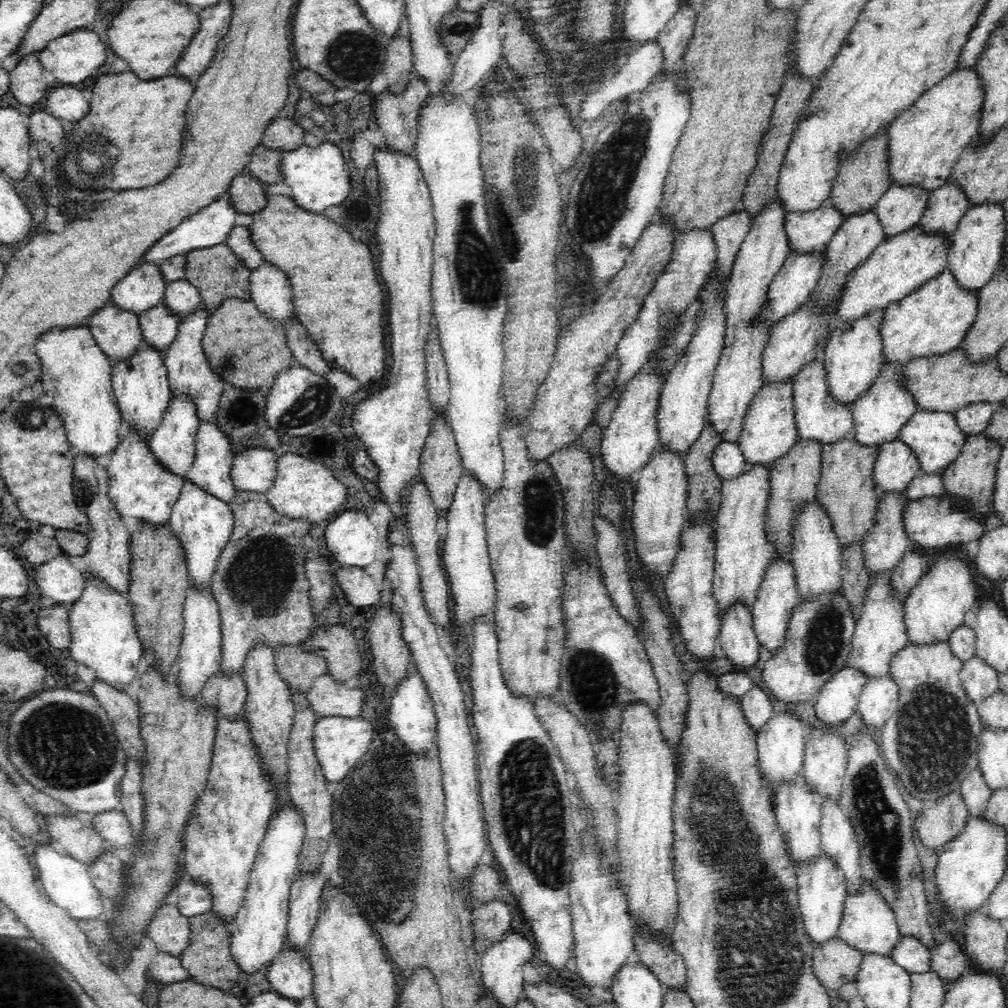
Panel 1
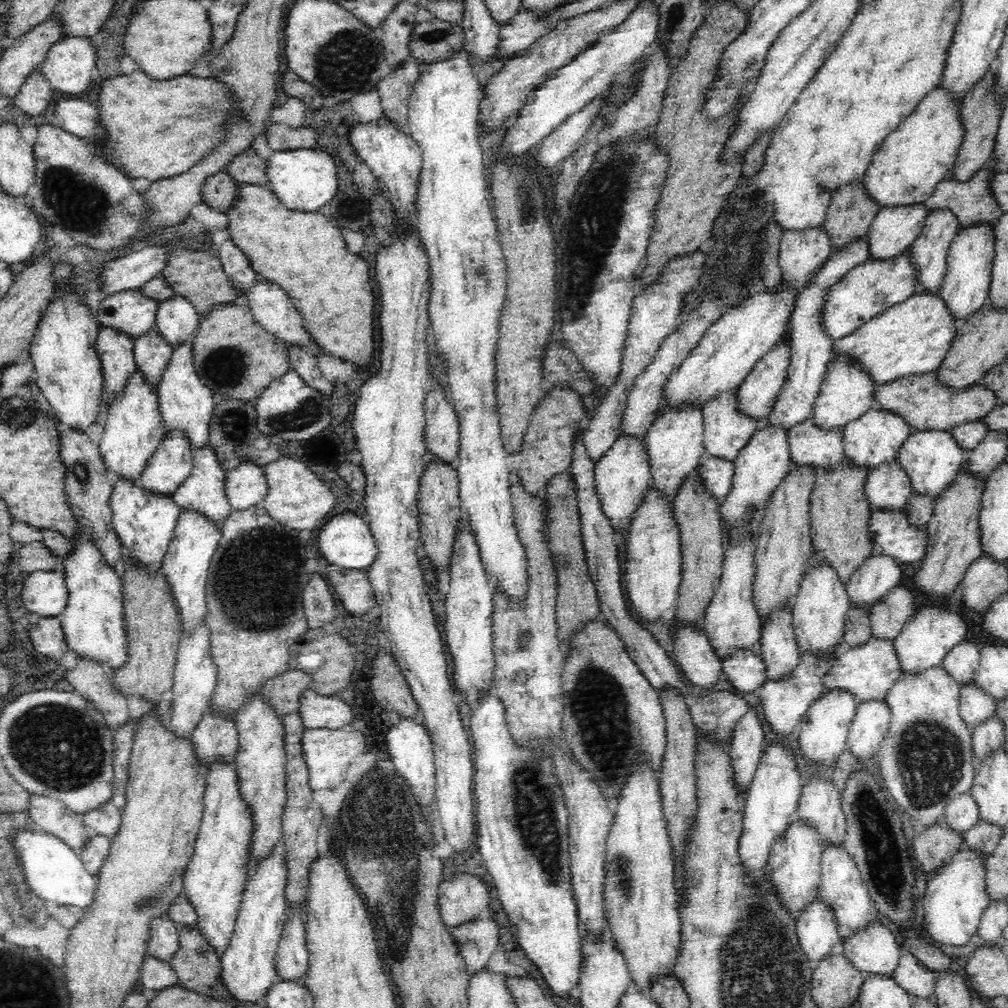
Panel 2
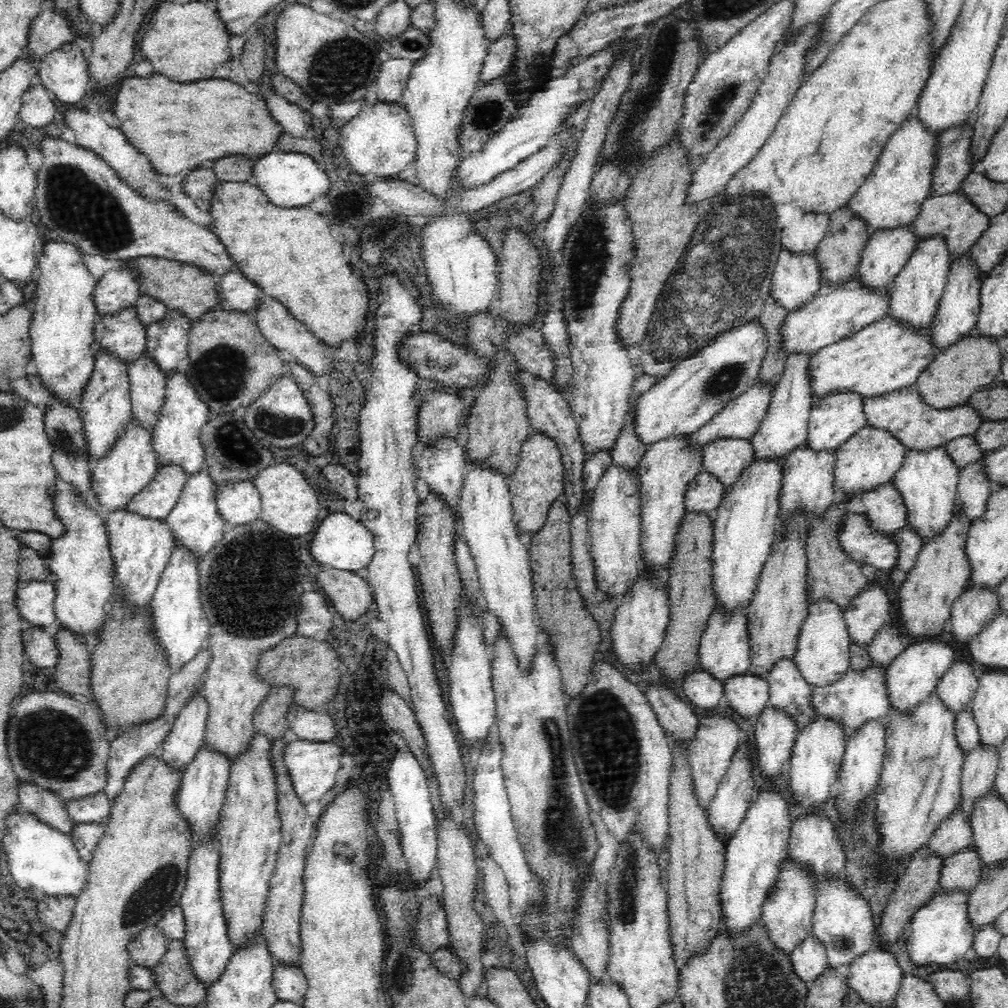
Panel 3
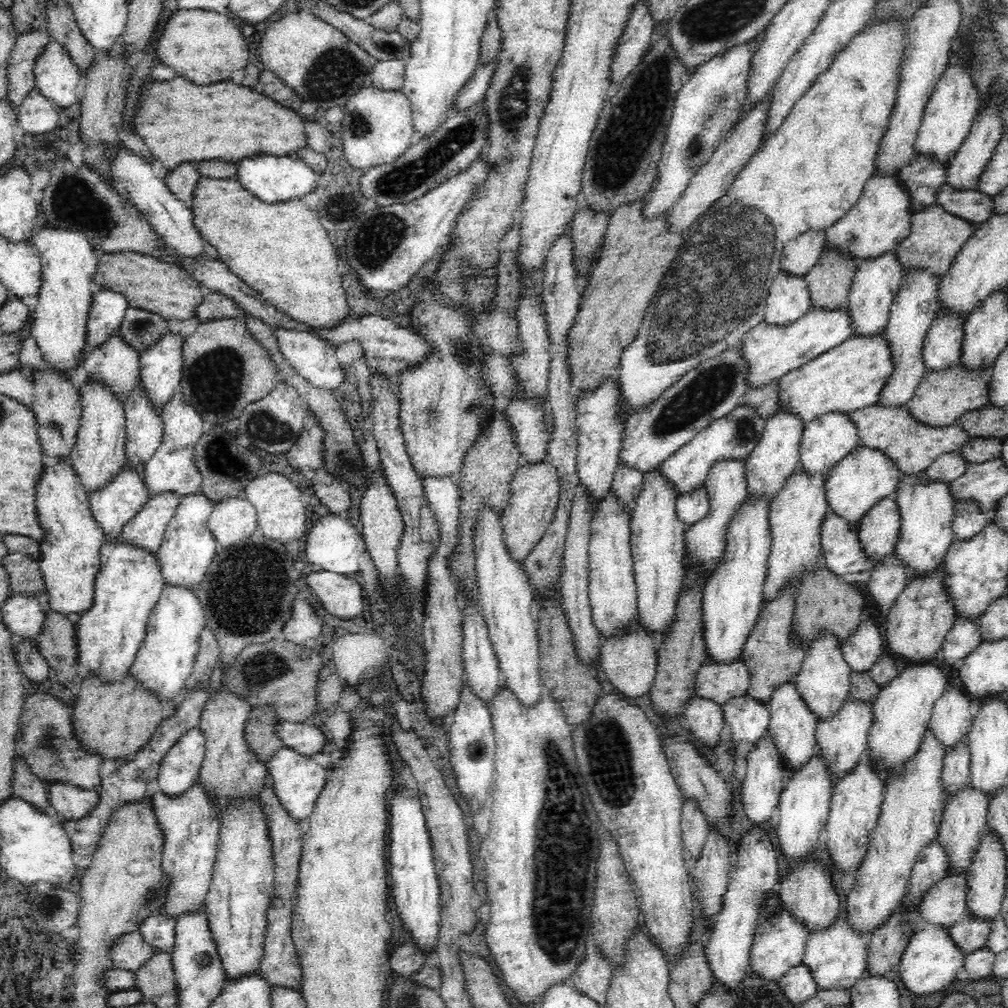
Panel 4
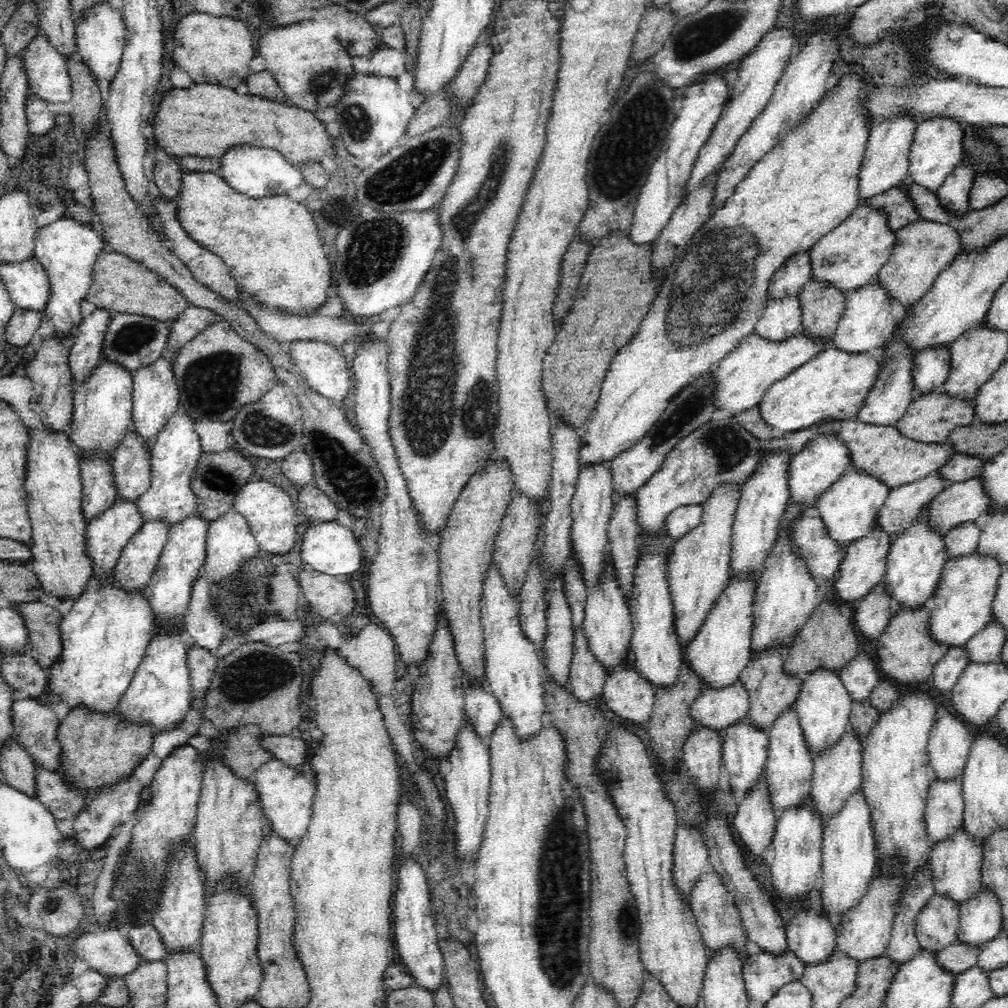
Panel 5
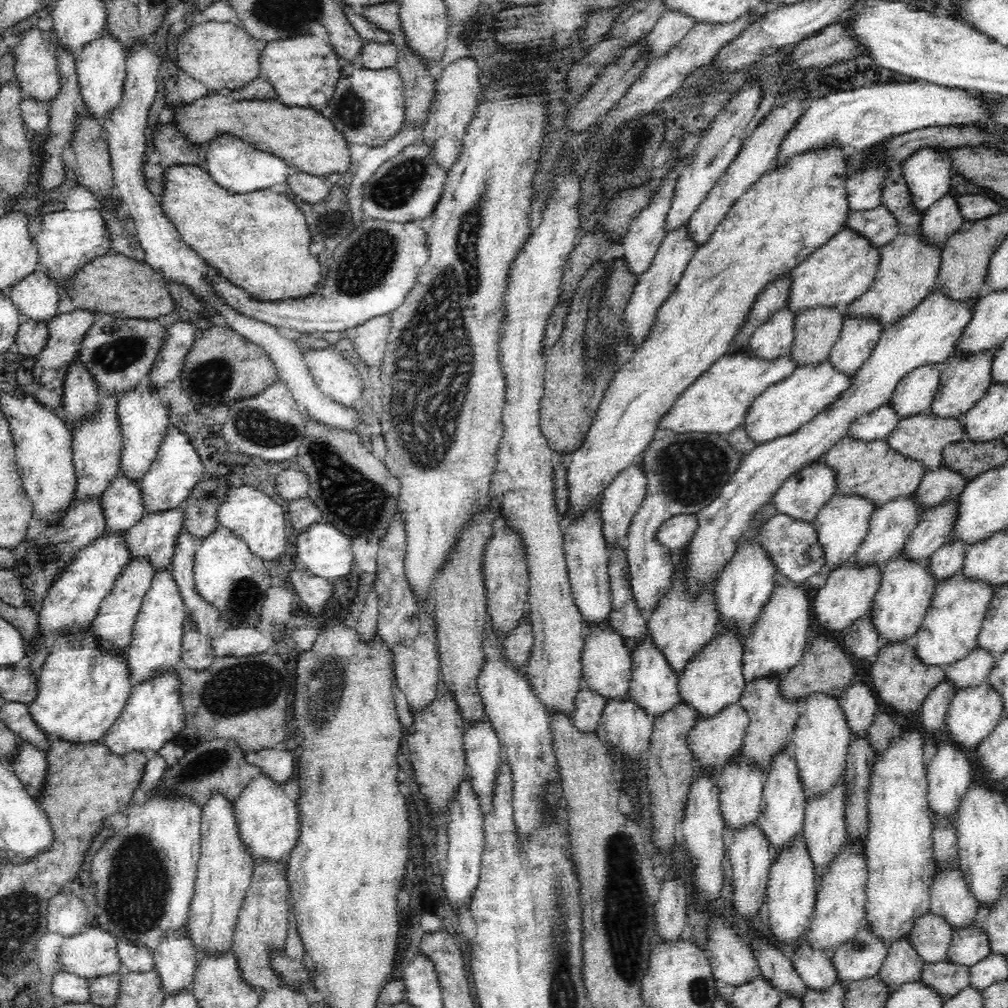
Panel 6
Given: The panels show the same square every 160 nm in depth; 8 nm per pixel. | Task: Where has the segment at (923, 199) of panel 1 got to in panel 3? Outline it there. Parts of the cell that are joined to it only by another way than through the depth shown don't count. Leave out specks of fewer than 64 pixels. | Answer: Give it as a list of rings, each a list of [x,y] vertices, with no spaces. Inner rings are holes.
[[[913,221],[903,225],[896,225],[895,227],[880,227],[876,229],[868,237],[861,254],[860,268],[858,270],[860,280],[863,280],[871,288],[892,287],[895,277],[902,270],[904,263],[910,258],[918,243],[918,235],[914,231]]]

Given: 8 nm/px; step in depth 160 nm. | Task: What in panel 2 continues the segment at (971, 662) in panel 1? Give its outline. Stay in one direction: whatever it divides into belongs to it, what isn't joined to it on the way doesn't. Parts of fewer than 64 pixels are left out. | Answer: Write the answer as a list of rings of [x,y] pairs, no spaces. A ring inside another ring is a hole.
[[[976,678],[962,685],[960,690],[960,715],[970,723],[970,728],[995,712],[997,702],[988,689]]]

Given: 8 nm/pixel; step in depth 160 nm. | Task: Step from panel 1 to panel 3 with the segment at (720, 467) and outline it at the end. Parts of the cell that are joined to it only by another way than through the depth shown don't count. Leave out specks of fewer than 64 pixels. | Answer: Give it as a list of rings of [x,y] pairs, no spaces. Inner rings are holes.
[[[703,468],[692,479],[684,506],[688,511],[706,511],[712,514],[724,495],[724,483]]]

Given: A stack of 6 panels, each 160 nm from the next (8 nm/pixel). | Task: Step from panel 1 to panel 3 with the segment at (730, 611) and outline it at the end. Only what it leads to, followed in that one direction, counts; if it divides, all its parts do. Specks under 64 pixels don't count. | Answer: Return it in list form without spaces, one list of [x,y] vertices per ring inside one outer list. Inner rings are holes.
[[[748,670],[730,675],[723,683],[729,708],[742,718],[758,718],[756,714],[769,702],[769,684],[764,675]]]

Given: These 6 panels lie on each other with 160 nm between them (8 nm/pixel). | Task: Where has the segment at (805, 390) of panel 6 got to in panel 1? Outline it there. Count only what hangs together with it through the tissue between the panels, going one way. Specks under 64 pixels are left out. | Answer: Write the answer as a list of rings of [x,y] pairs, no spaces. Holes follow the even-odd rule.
[[[945,269],[904,298],[890,302],[884,318],[884,363],[937,355],[961,347],[980,311],[979,290],[963,288],[955,272]]]

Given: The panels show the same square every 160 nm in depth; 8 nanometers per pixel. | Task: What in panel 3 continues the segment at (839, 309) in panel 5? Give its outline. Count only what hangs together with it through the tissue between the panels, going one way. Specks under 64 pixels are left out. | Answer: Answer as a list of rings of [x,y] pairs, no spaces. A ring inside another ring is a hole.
[[[850,202],[834,209],[830,214],[829,225],[825,230],[824,238],[820,239],[816,248],[818,261],[820,261],[821,277],[828,281],[827,285],[844,284],[857,276],[857,265],[861,260],[861,254],[865,242],[873,232],[868,221],[864,217],[854,213],[850,209]]]

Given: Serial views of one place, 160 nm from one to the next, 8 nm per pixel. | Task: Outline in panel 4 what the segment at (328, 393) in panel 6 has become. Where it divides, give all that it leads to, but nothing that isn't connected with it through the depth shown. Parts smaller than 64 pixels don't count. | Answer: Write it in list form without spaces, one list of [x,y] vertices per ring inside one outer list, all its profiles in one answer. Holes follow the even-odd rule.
[[[274,325],[272,333],[276,337],[282,354],[290,365],[300,373],[309,383],[323,388],[324,390],[335,389],[341,385],[344,376],[344,369],[336,358],[336,352],[332,349],[329,341],[320,338],[315,332],[297,330],[296,327],[286,325]]]

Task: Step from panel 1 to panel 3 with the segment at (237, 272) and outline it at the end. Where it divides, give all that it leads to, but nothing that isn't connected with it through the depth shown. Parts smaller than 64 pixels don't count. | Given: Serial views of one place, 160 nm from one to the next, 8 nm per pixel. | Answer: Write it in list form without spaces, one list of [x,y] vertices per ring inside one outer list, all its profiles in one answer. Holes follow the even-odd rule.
[[[138,257],[128,261],[131,268],[139,270],[143,276],[143,288],[141,294],[149,294],[162,300],[169,310],[178,308],[186,313],[186,317],[193,320],[202,318],[204,314],[219,308],[221,295],[215,274],[211,274],[192,263],[180,262],[176,259],[162,257]]]

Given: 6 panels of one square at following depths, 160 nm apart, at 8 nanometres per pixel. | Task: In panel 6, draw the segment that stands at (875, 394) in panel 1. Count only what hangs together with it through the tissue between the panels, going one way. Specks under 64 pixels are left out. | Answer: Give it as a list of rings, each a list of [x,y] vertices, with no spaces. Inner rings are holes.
[[[842,491],[834,493],[828,502],[820,507],[812,523],[816,527],[818,541],[824,548],[826,556],[825,574],[854,558],[868,534],[870,520],[876,507],[872,499],[864,497],[860,493],[842,493]]]

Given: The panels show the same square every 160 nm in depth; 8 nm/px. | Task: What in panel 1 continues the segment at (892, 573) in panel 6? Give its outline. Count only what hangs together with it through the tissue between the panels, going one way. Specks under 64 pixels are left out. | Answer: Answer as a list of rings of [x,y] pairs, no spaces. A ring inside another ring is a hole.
[[[917,409],[900,429],[899,437],[904,439],[904,442],[912,447],[912,450],[916,451],[918,461],[920,461],[920,470],[931,473],[943,472],[947,468],[957,457],[967,436],[958,425],[955,412]]]

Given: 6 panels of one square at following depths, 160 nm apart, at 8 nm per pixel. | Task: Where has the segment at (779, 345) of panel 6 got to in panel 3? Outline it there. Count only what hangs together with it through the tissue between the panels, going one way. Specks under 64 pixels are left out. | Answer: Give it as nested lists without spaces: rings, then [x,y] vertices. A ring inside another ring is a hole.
[[[781,247],[773,274],[770,294],[789,312],[808,304],[822,286],[820,261],[814,249],[796,253]]]

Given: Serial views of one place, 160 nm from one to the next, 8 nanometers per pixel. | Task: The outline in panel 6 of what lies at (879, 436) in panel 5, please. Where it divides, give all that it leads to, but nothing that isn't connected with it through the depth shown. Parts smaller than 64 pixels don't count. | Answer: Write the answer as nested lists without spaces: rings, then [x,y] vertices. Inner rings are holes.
[[[852,435],[839,438],[822,456],[822,461],[838,471],[836,492],[860,493],[878,506],[888,499],[914,493],[929,470],[920,459],[904,455],[884,439],[858,439]]]

